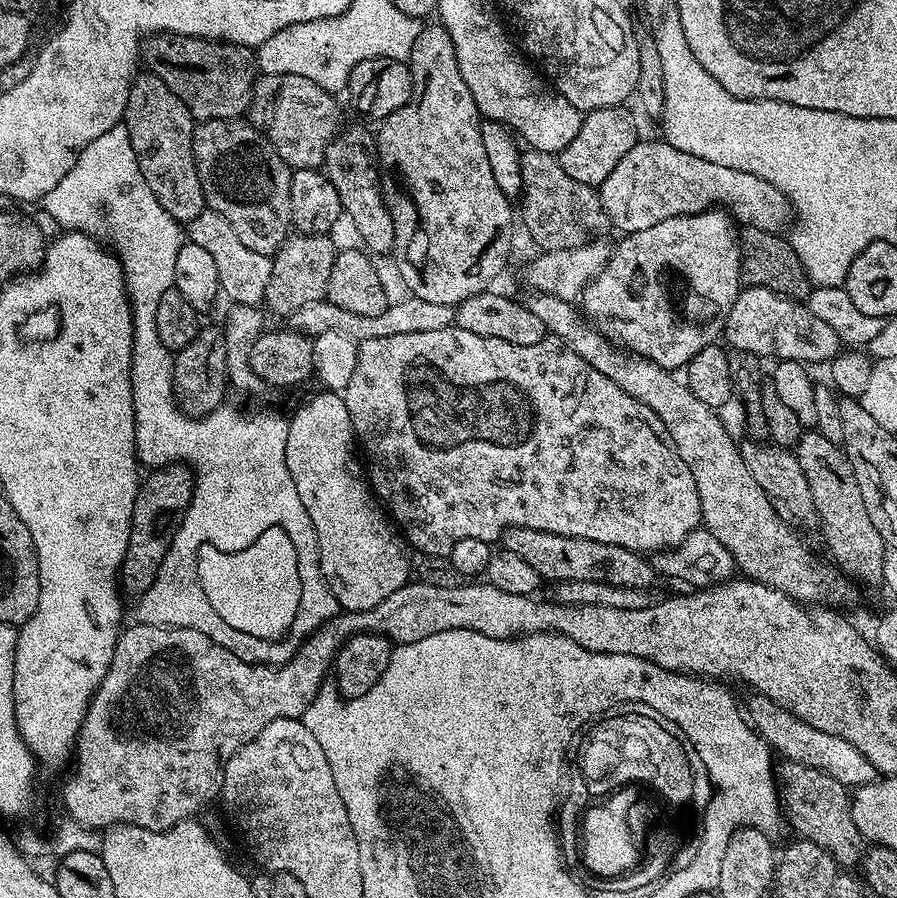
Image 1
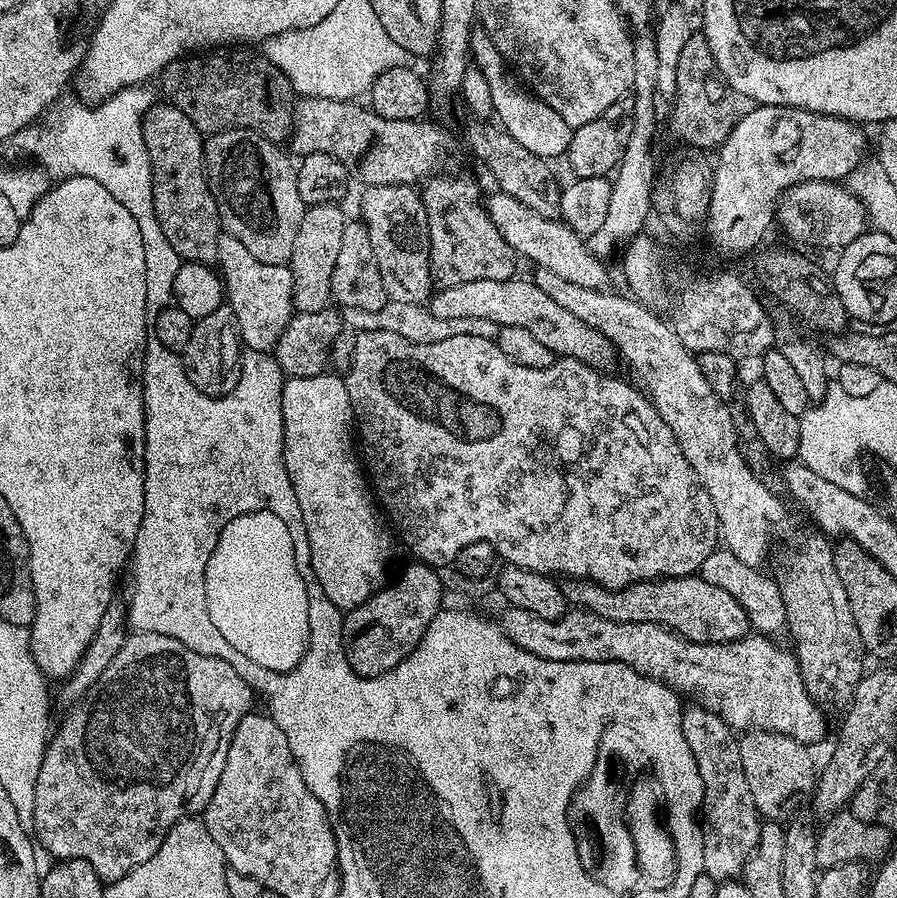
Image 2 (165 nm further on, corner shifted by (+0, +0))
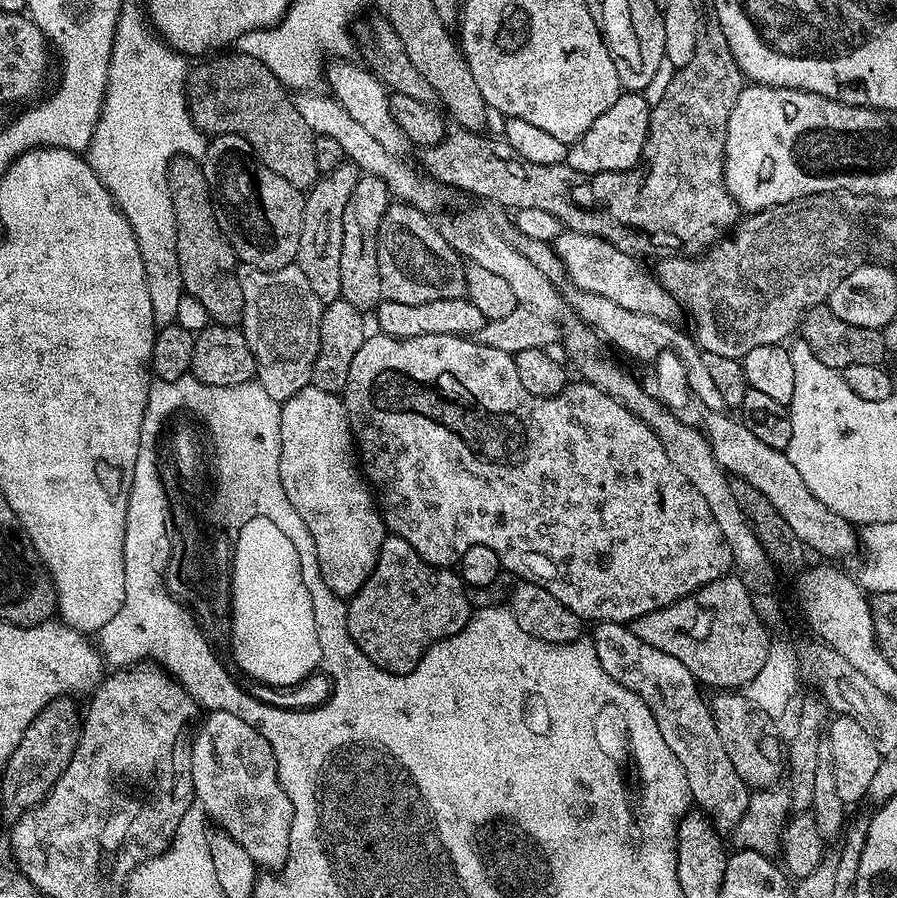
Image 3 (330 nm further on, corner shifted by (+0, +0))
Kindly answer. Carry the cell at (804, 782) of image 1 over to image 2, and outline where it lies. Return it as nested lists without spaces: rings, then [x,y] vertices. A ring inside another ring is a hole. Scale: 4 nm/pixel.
[[[752,728],[739,737],[742,771],[750,785],[750,794],[761,817],[772,818],[776,804],[784,804],[791,796],[811,793],[816,786],[818,764],[812,761],[809,745],[799,744],[794,738],[777,732]]]

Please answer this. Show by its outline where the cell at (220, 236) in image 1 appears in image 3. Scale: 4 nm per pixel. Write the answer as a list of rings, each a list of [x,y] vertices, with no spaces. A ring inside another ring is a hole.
[[[240,264],[236,269],[242,286],[244,313],[239,322],[258,365],[258,382],[270,398],[289,400],[312,384],[312,367],[320,349],[320,319],[325,305],[310,290],[306,274],[296,264],[273,272]]]

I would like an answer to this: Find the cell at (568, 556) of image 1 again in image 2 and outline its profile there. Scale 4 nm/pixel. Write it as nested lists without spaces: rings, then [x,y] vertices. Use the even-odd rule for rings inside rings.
[[[698,574],[690,576],[670,576],[654,580],[644,580],[641,584],[631,584],[625,588],[610,589],[596,584],[593,580],[577,580],[568,578],[563,581],[564,599],[569,605],[579,606],[581,609],[598,614],[602,618],[610,618],[610,622],[650,622],[661,624],[662,627],[672,632],[679,632],[690,642],[699,644],[727,644],[730,640],[741,640],[743,636],[749,635],[750,625],[746,610],[738,606],[738,602],[726,594],[726,590],[719,586],[710,586]]]

